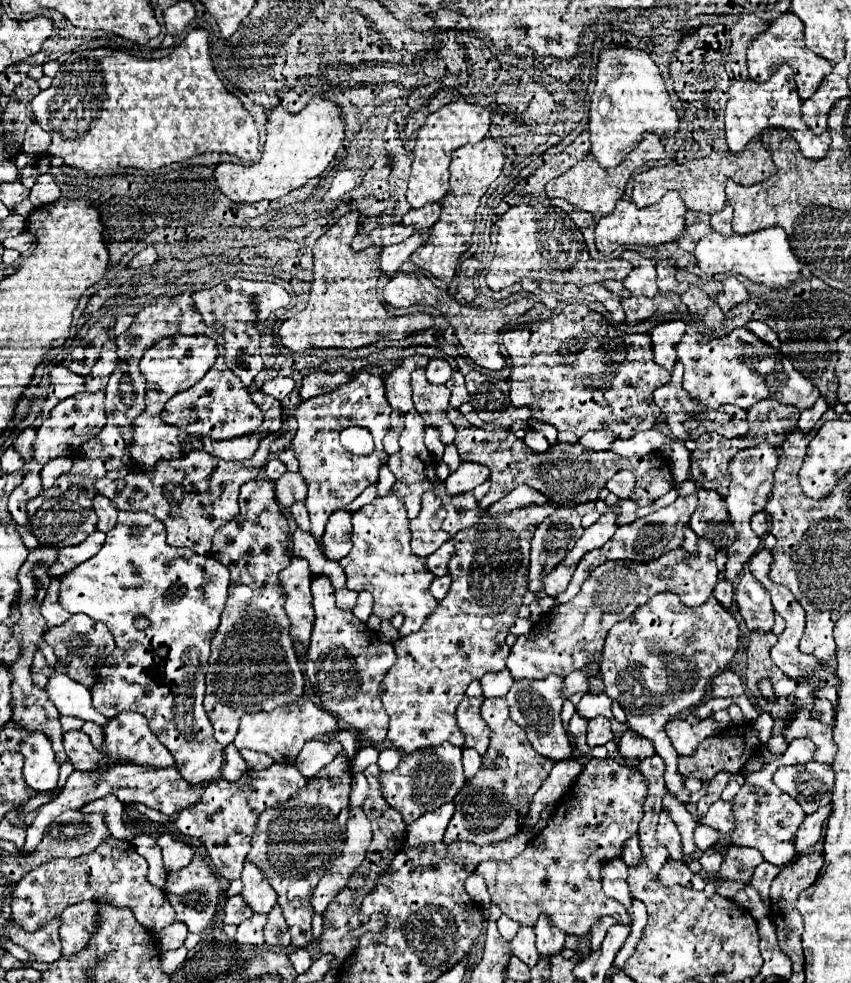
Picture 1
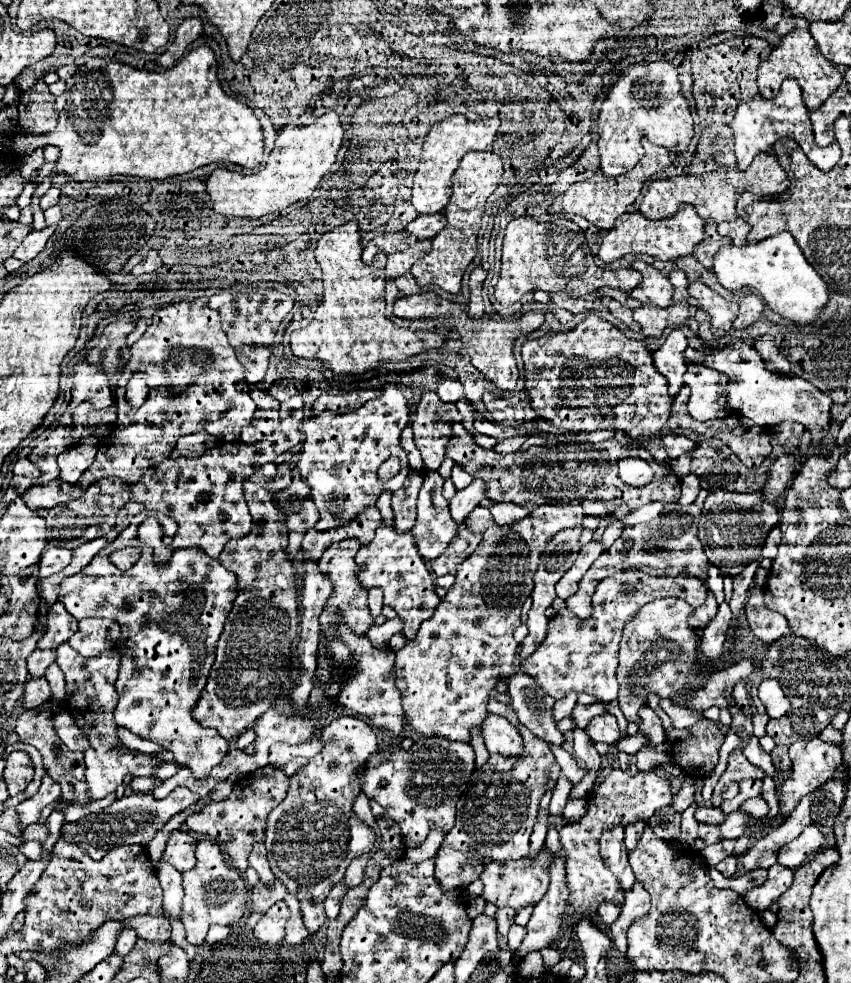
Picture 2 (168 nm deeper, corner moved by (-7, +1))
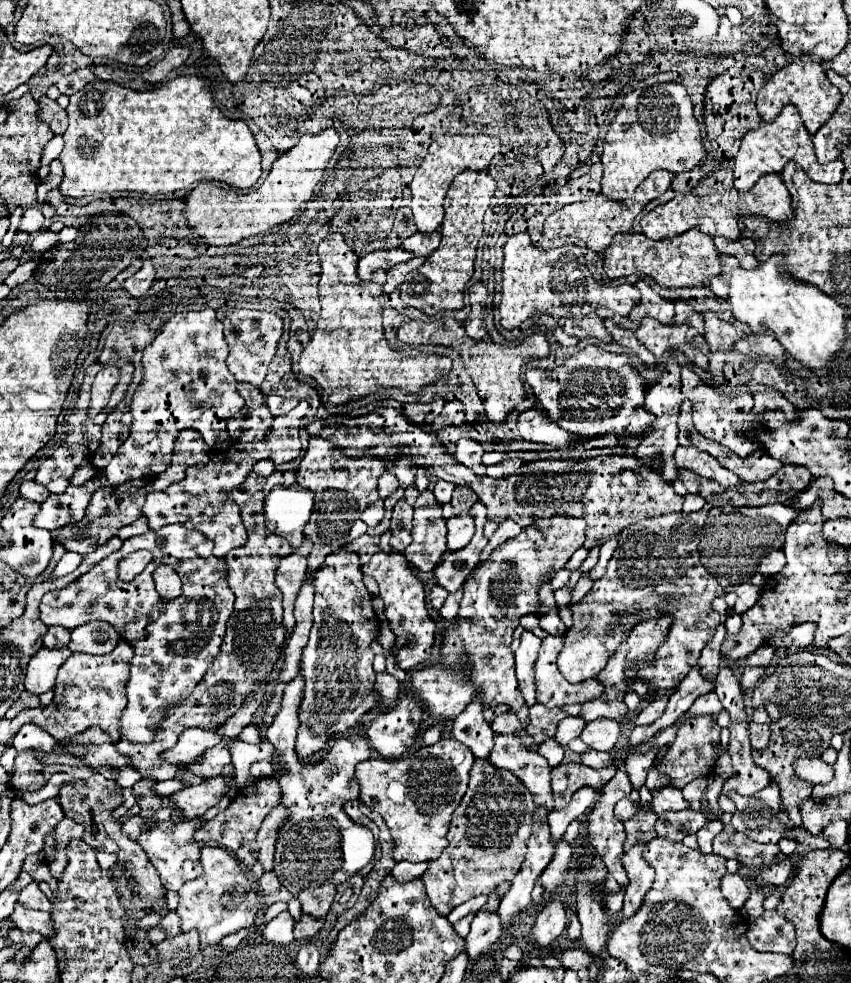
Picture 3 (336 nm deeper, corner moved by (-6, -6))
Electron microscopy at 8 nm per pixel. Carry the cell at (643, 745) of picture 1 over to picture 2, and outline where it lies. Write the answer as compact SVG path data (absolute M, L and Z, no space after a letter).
M646 706L646 708L640 710L640 718L642 718L640 732L648 738L648 748L656 748L656 746L664 744L666 742L666 732L664 732L656 712L650 706Z

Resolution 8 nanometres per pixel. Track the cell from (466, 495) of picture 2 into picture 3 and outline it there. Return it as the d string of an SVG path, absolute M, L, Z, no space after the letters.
M465 515L465 517L451 517L447 519L447 547L449 551L459 551L463 547L469 545L473 533L475 533L475 525L473 525L473 517Z

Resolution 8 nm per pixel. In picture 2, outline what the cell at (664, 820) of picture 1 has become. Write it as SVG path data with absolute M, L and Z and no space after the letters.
M686 778L684 784L682 784L682 788L680 788L680 792L678 792L678 794L674 796L674 800L672 800L672 808L674 808L676 812L682 812L682 810L688 808L692 802L694 802L694 780L692 780L692 778Z

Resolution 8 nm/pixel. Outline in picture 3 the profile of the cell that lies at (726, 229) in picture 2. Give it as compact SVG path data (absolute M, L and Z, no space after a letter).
M717 237L717 239L715 239L715 245L717 245L717 251L719 251L719 253L737 257L743 269L755 269L755 267L759 265L757 259L755 259L755 255L753 255L755 243L753 243L751 239L741 237L739 241L729 241L729 239Z

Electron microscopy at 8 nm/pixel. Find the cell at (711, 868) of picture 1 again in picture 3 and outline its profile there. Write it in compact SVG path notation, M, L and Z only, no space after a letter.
M725 875L721 881L721 891L733 909L741 909L749 899L749 887L739 875Z

